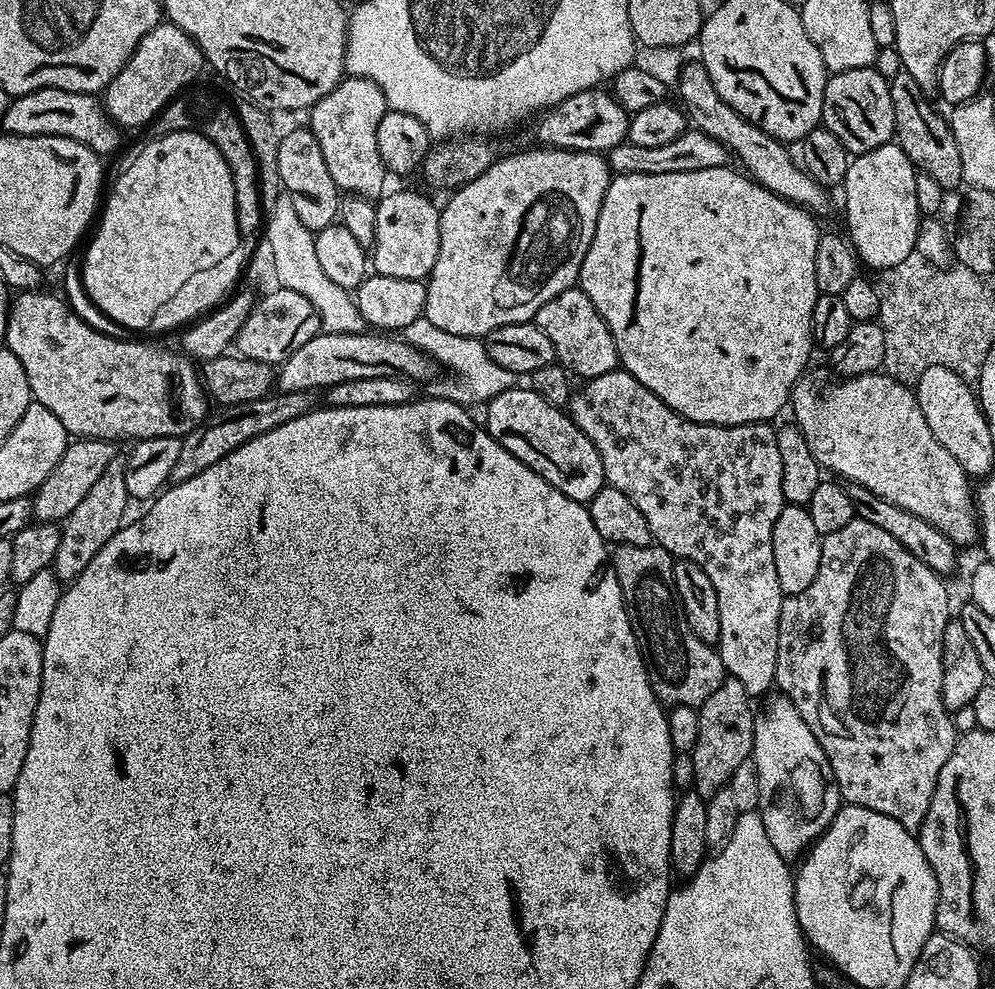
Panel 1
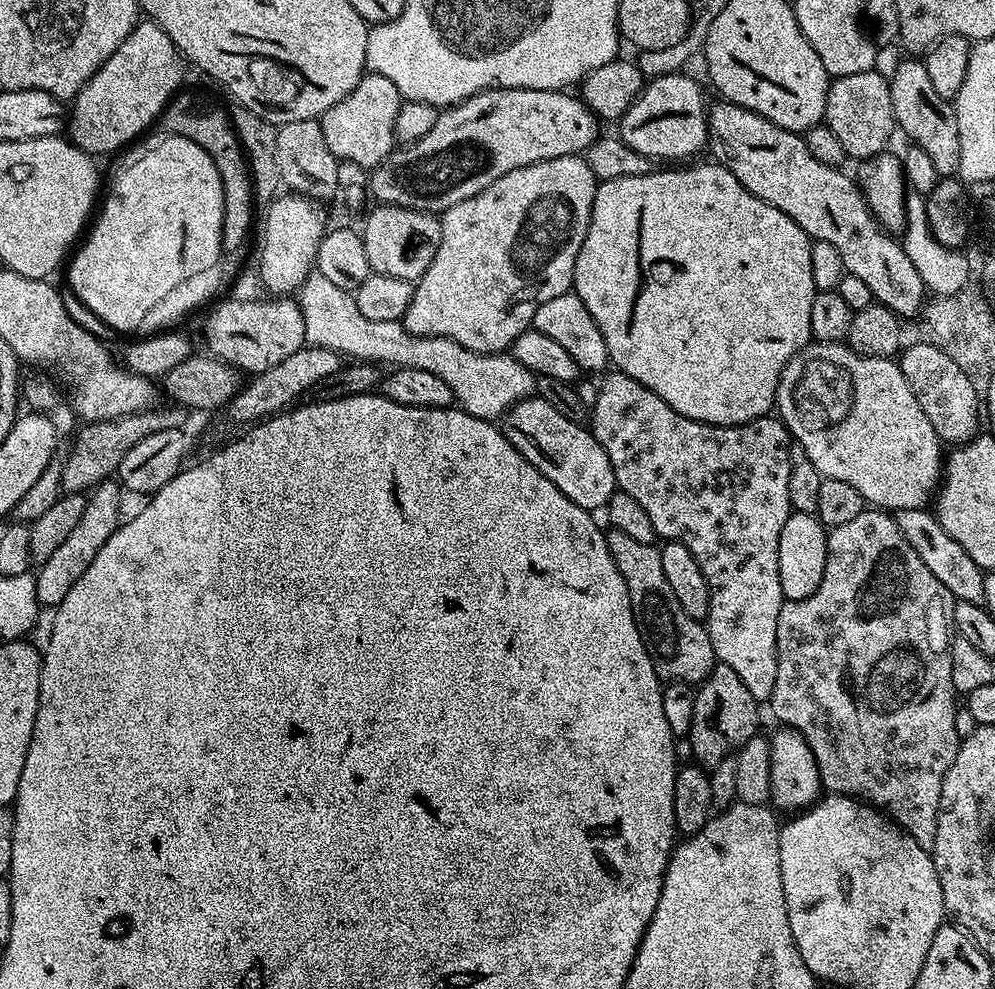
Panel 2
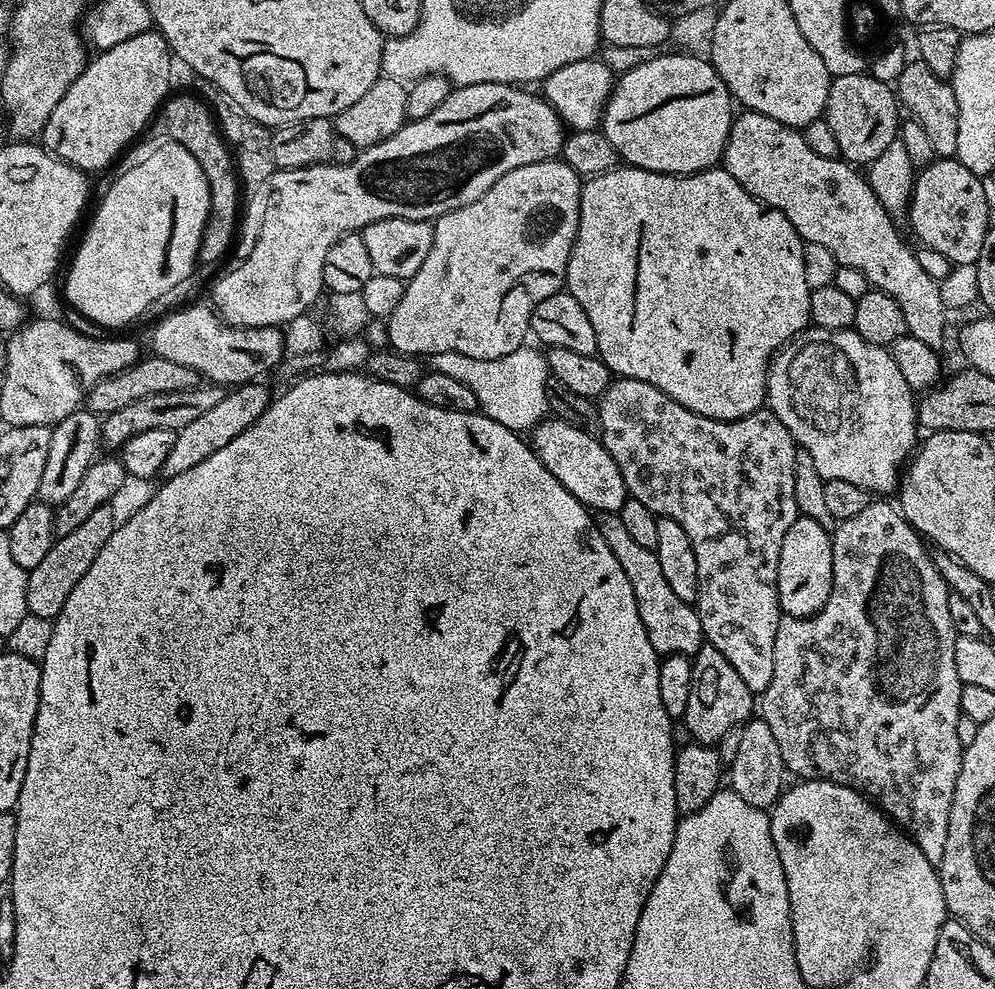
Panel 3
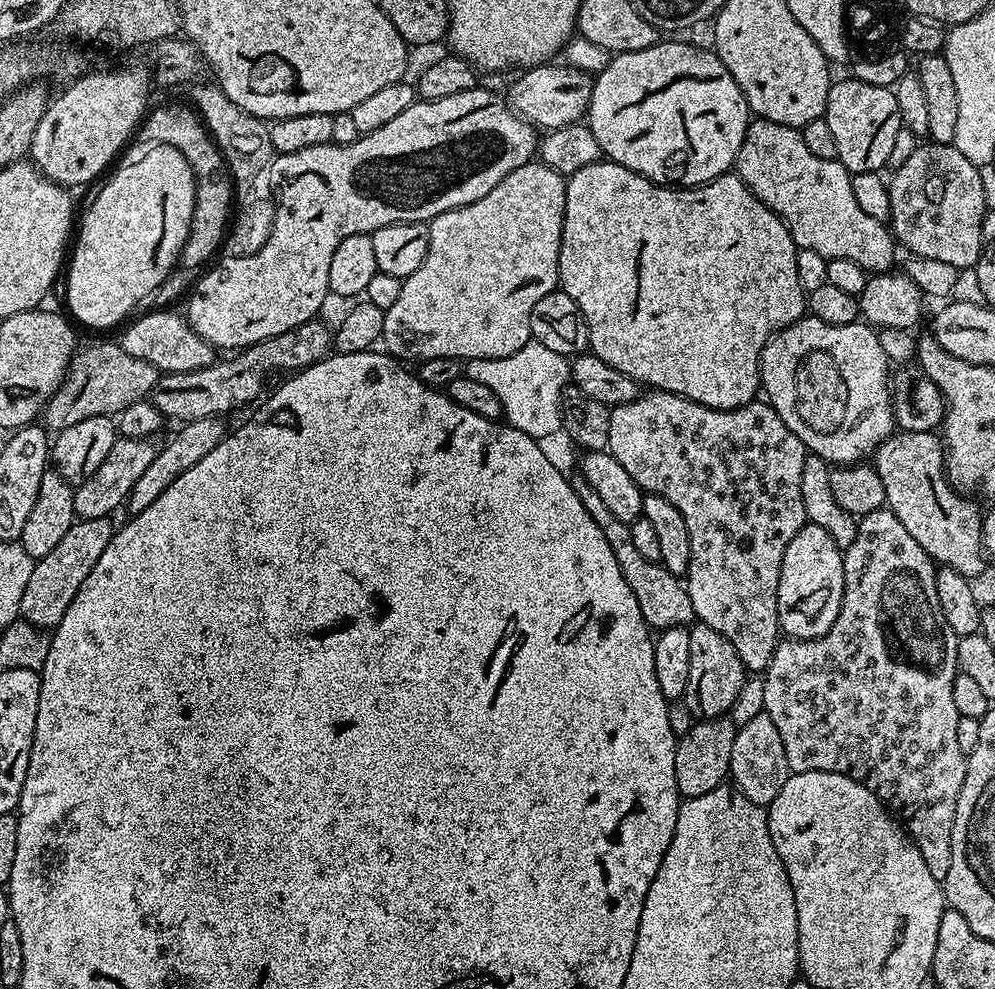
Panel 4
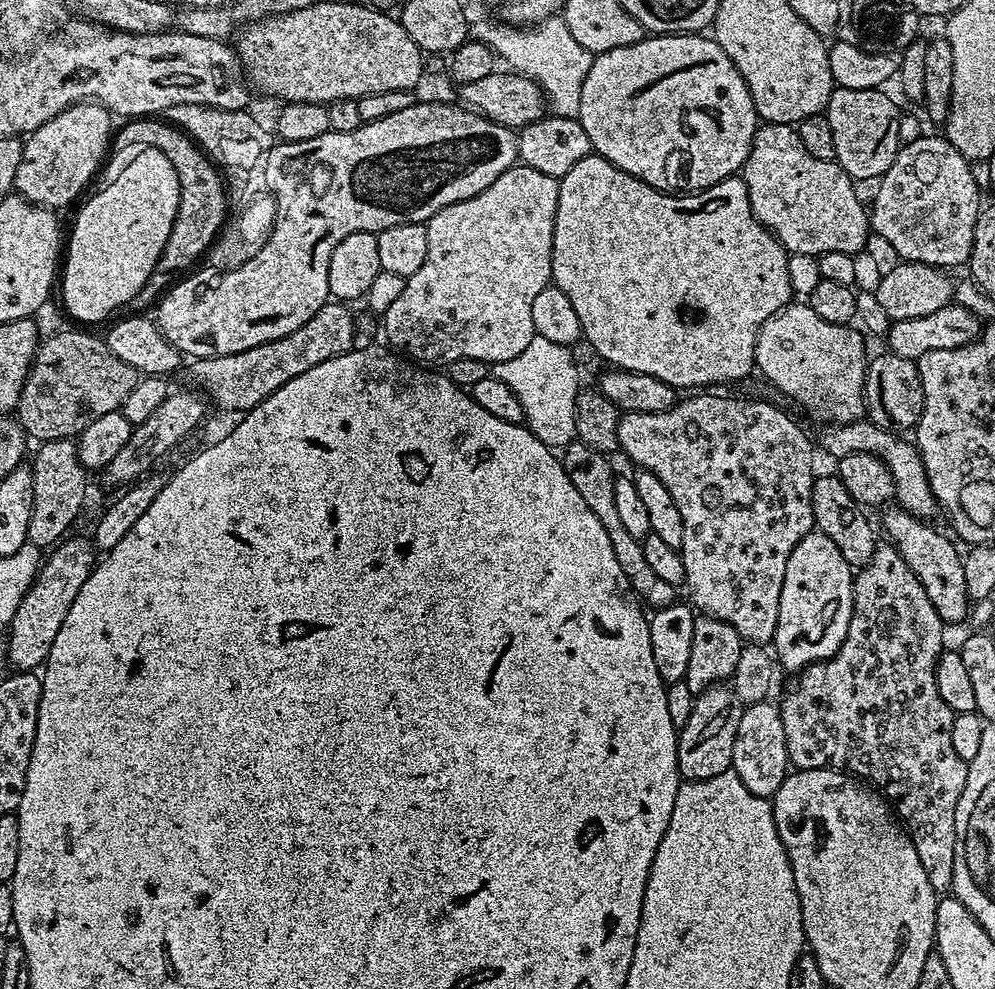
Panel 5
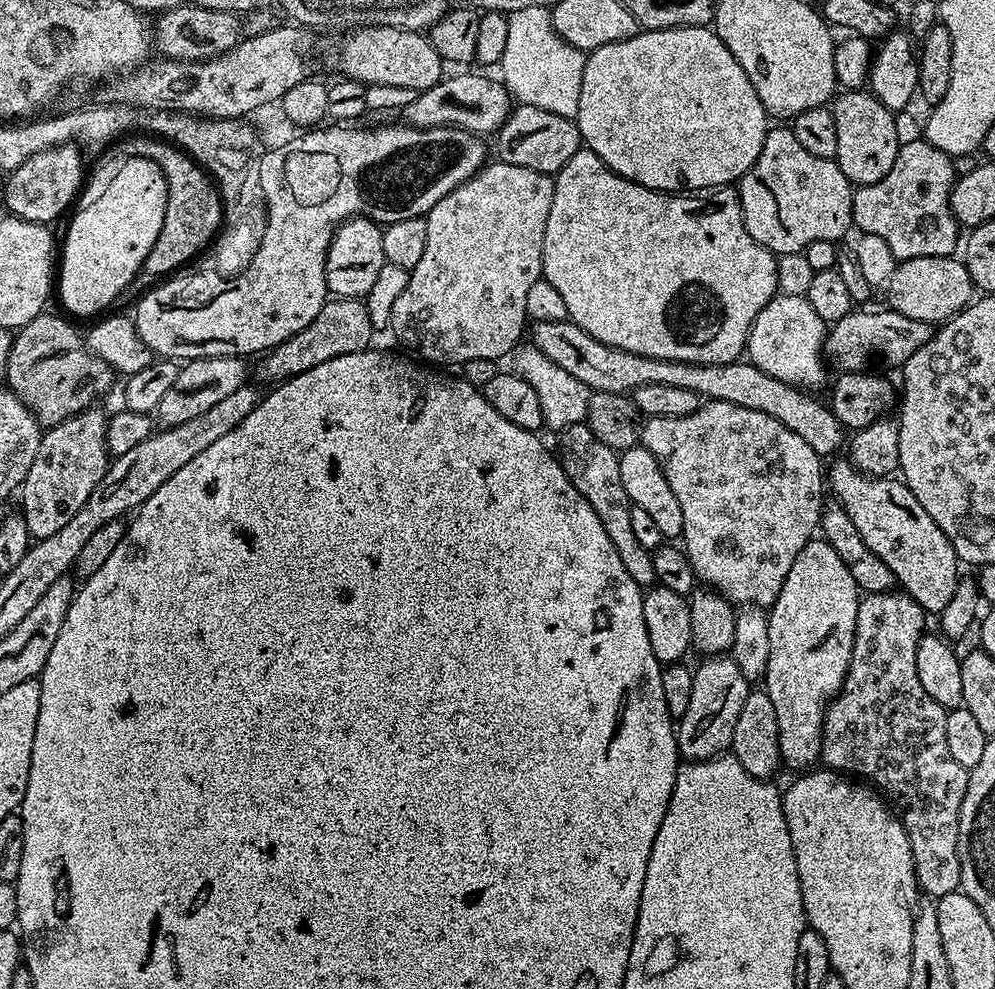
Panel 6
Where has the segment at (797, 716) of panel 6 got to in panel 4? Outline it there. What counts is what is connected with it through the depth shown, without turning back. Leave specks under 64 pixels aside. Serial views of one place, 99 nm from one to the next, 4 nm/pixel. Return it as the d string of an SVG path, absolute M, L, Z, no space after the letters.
M805 523L782 558L778 582L778 622L781 633L793 640L813 640L834 626L844 597L844 553L822 530L822 526Z

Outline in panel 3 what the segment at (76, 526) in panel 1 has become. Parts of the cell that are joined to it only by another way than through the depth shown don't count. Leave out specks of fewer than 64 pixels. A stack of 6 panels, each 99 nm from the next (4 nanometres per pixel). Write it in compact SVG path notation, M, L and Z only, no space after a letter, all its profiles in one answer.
M108 506L94 510L94 514L90 514L90 518L86 518L86 522L82 522L71 534L59 537L53 542L50 546L50 554L46 554L46 558L42 558L38 566L30 569L26 582L26 606L33 617L36 615L40 620L51 622L56 619L62 606L66 606L66 598L70 598L70 590L78 586L82 574L86 574L94 558L98 558L98 550L102 550L110 534L114 534L118 517L111 512L112 510Z

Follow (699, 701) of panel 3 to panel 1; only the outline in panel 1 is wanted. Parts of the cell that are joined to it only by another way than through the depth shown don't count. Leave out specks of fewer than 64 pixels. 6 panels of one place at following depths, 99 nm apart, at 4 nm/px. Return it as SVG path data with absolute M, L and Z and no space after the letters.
M726 678L710 698L701 704L698 711L698 742L691 750L694 762L694 790L700 797L708 801L723 788L727 788L728 780L746 762L752 754L754 742L754 726L756 725L756 712L754 711L753 697L748 695L746 686L742 682Z

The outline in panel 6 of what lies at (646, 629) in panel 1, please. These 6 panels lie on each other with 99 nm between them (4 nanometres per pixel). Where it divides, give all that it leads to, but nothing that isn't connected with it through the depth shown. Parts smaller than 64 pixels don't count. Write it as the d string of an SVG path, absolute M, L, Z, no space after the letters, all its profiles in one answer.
M587 423L575 424L569 428L559 429L560 452L558 448L558 459L566 478L590 502L590 510L598 514L598 522L602 522L602 530L614 542L614 550L618 550L618 558L622 558L622 566L626 566L626 574L634 578L641 589L647 590L656 584L654 574L654 562L651 551L646 546L641 546L638 537L634 534L630 523L630 514L633 503L622 486L622 474L618 470L620 458L617 452L610 450L598 438L594 438L594 430L588 428Z

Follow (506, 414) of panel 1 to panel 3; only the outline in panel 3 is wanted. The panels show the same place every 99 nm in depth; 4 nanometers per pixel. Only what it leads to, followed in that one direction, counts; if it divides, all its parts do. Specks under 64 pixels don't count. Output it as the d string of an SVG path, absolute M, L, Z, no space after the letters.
M545 418L531 429L530 443L542 466L546 466L546 470L550 470L550 474L554 474L554 478L558 478L558 482L562 482L562 486L566 486L585 508L597 513L619 513L620 507L630 499L618 462L610 458L593 433L559 418Z

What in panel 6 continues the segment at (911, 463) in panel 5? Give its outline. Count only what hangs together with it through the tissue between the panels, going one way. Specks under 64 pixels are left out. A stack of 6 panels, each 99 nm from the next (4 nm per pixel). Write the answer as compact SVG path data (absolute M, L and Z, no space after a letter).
M571 320L558 322L535 322L530 328L530 344L554 366L562 366L578 382L582 382L592 392L623 392L630 394L638 386L678 386L681 390L694 390L705 401L721 400L734 402L734 406L746 406L746 410L762 410L762 414L770 414L770 418L778 418L782 426L794 430L798 438L802 438L820 457L833 455L836 447L846 440L846 429L834 418L832 409L823 399L815 400L803 388L795 388L793 384L782 382L754 366L750 362L735 364L691 364L677 360L659 360L646 358L638 354L630 354L630 350L618 350L614 346L606 346L606 342L598 342L582 326L573 324Z

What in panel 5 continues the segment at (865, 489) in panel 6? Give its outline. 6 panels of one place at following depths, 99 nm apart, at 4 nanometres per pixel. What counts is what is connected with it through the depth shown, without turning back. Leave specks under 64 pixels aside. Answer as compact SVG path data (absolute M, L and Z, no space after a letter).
M899 506L889 507L888 510L884 516L884 532L888 535L885 537L896 545L902 558L914 570L918 582L922 582L926 596L930 598L930 602L934 602L934 610L938 610L938 618L948 626L962 623L967 618L970 607L962 552L921 517L911 516Z

